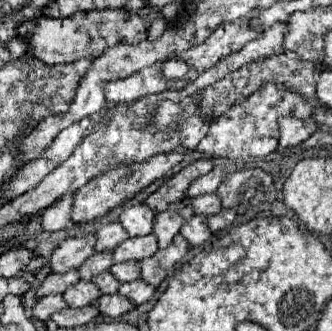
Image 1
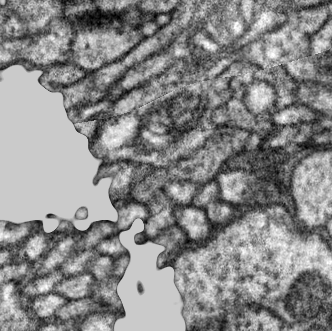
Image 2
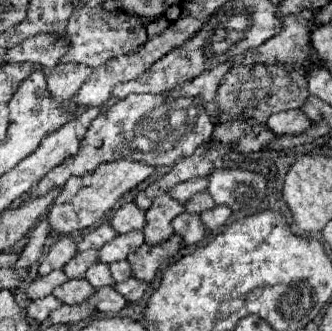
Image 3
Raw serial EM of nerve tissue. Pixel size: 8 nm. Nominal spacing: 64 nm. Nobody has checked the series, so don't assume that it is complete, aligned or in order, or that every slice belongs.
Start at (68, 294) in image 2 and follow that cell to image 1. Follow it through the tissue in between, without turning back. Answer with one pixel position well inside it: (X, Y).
(84, 294)

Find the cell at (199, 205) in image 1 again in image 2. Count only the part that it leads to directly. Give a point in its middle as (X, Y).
(207, 193)

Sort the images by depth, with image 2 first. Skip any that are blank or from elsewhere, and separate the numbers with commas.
2, 3, 1

